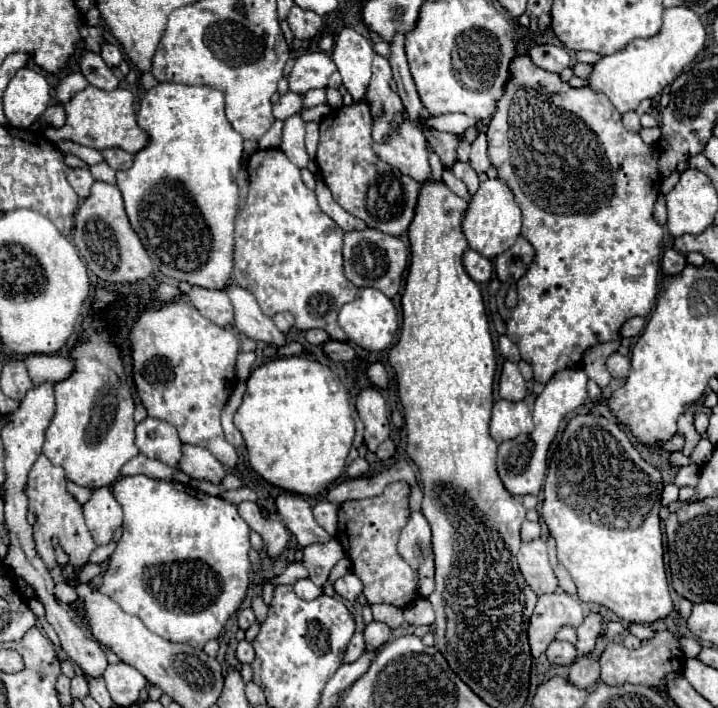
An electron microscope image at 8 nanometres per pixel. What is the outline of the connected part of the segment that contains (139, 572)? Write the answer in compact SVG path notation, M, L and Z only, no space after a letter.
M123 476L113 484L113 496L123 506L123 536L111 554L101 592L111 596L123 612L141 618L155 634L201 650L207 640L219 636L247 594L251 570L247 558L251 548L249 526L237 514L235 504L173 480L163 482L149 476Z

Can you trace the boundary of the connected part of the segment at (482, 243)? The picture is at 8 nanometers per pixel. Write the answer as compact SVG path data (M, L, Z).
M493 178L493 180L481 182L477 194L469 202L469 208L463 220L463 234L469 242L469 248L483 254L485 258L495 258L507 248L511 248L511 244L515 244L517 236L521 234L521 220L523 220L521 208L515 202L513 190L501 178Z

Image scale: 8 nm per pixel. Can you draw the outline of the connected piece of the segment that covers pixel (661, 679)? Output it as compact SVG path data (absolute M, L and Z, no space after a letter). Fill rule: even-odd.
M659 630L655 632L653 638L643 640L641 646L635 650L629 650L617 642L611 642L601 654L601 664L603 664L603 670L609 670L607 674L603 672L601 676L603 682L609 686L623 686L627 682L627 684L641 684L641 686L657 688L659 692L667 692L667 676L683 672L685 654L681 650L679 638L673 632Z

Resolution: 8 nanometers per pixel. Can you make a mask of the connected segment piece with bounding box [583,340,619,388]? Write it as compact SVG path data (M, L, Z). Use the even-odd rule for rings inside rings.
M607 342L607 344L597 344L595 348L589 348L583 356L583 370L589 376L589 380L595 380L601 388L605 388L611 380L605 362L611 354L615 354L619 348L619 342Z

